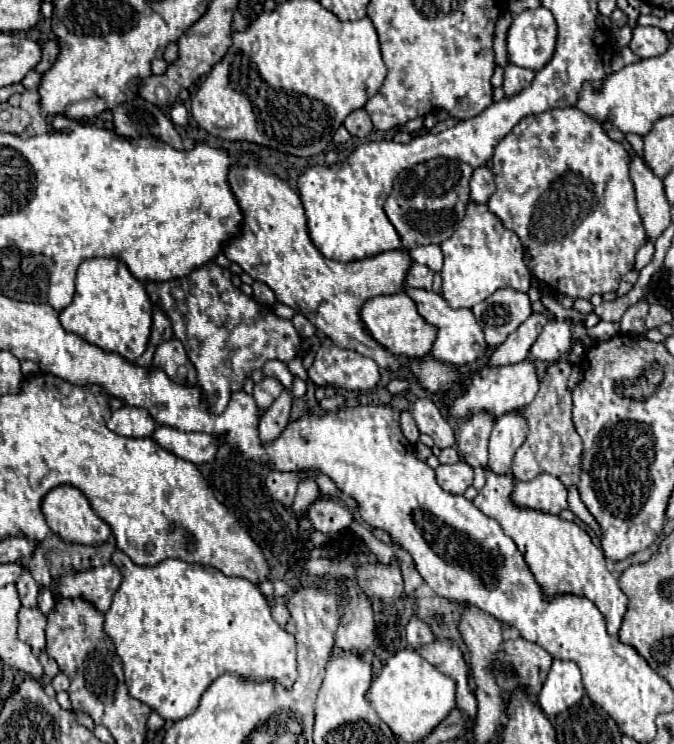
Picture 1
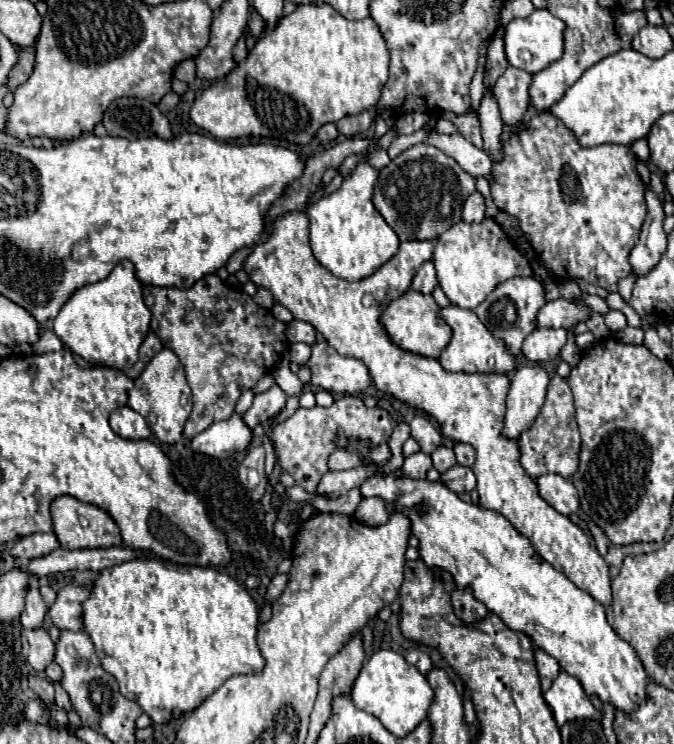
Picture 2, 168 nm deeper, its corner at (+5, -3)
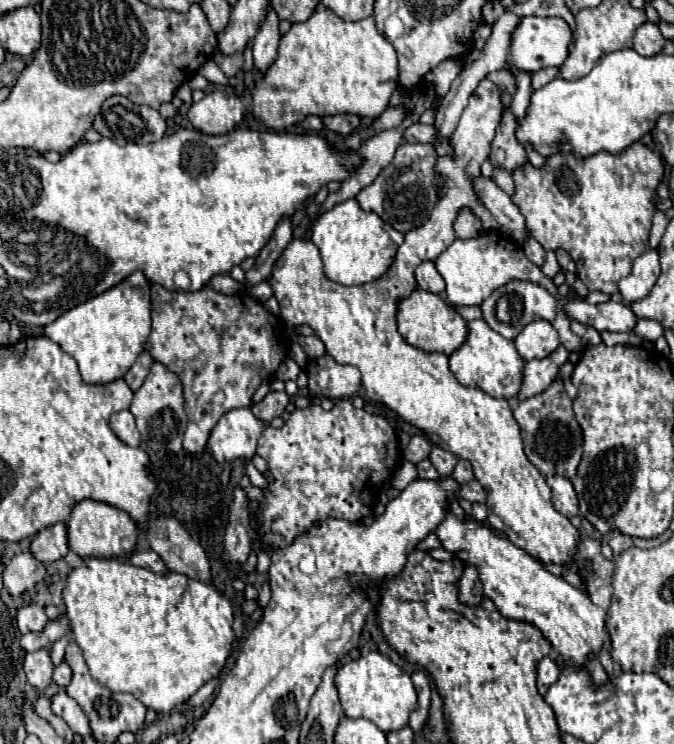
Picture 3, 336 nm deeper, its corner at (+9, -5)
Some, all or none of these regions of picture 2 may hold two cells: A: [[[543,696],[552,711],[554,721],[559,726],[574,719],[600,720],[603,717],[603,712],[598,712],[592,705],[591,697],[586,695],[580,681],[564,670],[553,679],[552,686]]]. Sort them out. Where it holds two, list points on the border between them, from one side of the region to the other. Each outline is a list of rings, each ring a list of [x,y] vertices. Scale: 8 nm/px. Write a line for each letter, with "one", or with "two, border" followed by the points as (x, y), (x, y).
A: one

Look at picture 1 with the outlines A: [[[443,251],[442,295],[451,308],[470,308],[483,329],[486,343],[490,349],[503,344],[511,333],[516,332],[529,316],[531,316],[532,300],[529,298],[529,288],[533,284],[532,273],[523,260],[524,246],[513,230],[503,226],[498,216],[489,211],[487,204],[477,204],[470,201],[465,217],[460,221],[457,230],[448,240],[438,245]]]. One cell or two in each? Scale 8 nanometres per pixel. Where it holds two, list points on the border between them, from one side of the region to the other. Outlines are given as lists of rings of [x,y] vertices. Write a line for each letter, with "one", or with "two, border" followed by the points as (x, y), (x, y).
A: two, border (527, 292), (512, 287), (499, 287), (487, 297), (475, 303), (470, 309)

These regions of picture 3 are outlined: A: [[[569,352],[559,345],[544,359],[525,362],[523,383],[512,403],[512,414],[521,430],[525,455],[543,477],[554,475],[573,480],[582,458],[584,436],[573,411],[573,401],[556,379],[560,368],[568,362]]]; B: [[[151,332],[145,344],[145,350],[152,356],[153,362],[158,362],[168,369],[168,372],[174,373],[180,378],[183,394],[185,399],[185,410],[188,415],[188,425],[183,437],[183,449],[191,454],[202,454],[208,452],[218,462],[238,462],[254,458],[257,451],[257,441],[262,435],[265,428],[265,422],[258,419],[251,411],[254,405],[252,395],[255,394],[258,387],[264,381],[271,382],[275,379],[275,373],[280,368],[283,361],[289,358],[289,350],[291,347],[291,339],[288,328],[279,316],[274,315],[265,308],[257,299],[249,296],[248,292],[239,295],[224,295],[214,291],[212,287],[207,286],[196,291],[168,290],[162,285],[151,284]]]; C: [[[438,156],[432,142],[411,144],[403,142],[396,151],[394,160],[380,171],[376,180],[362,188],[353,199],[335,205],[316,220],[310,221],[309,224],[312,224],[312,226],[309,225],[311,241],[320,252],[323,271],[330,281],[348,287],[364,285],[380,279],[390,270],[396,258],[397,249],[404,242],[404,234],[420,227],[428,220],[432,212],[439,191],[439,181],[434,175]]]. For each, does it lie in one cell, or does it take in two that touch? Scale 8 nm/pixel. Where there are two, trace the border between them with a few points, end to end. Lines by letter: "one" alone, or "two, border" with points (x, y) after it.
A: two, border (556, 379), (532, 396), (514, 401)
B: two, border (250, 408), (239, 407), (228, 410), (217, 421), (209, 434), (206, 443), (207, 451)
C: two, border (353, 197), (364, 210), (375, 212), (403, 234)

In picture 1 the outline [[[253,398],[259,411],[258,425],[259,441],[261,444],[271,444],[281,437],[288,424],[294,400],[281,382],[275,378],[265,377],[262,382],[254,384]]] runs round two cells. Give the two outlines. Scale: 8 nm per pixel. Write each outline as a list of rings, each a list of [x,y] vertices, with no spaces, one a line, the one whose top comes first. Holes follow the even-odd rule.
[[[265,377],[262,382],[254,385],[252,396],[255,399],[257,411],[260,415],[263,415],[270,405],[273,405],[273,401],[283,393],[284,386],[281,385],[279,380],[271,377]]]
[[[284,389],[283,393],[273,401],[273,405],[270,405],[263,415],[260,415],[258,433],[261,444],[271,444],[281,437],[281,433],[290,424],[289,415],[293,404],[292,393]]]

